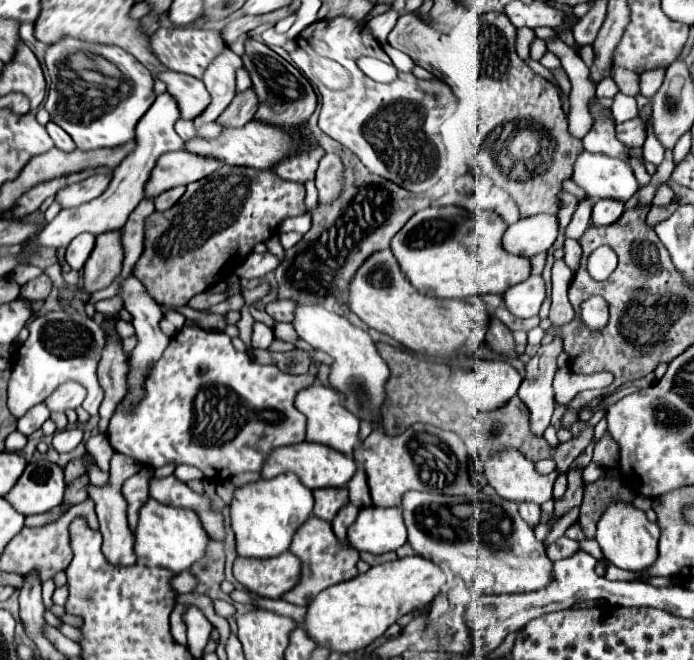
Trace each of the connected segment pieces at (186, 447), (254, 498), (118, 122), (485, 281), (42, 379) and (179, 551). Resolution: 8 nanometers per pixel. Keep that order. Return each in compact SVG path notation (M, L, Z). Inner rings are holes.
M184 327L172 339L162 359L144 381L144 399L132 411L118 409L110 419L108 439L116 453L154 469L166 463L198 467L206 479L226 481L236 473L260 471L264 459L280 445L302 443L306 417L292 405L296 391L314 383L312 375L286 375L274 365L260 365L248 353L238 353L230 337L200 327Z
M282 473L274 479L258 479L238 487L230 503L230 527L236 537L238 555L266 559L288 551L292 535L312 515L312 507L312 491L294 473Z
M64 37L46 49L46 65L52 77L50 95L46 99L50 119L64 127L82 151L118 147L132 141L136 123L156 99L154 75L118 45ZM98 67L106 67L106 75L98 73Z
M428 207L412 215L394 235L390 249L404 277L422 295L436 299L468 299L472 295L502 293L530 275L530 261L502 251L506 223L496 215L496 229L476 231L476 215L458 207Z
M50 311L46 315L36 317L28 325L28 339L18 349L16 359L12 363L12 375L8 383L8 411L12 417L20 419L30 407L42 403L58 385L66 379L74 379L86 387L88 395L82 407L90 415L98 415L100 401L104 391L96 377L96 367L100 359L100 351L104 347L104 331L94 323L94 319L86 317L84 311Z
M150 499L142 505L138 513L138 527L134 531L134 553L138 557L136 563L146 567L164 567L174 573L182 573L190 569L196 561L204 557L208 537L192 509L162 505L156 499Z

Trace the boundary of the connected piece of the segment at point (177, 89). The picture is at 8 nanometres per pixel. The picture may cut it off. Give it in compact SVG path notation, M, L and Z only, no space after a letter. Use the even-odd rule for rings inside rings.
M164 71L162 75L158 75L158 79L168 83L168 93L176 97L182 119L190 121L196 119L206 111L206 107L212 101L202 79L196 79L192 75L182 75L176 71Z

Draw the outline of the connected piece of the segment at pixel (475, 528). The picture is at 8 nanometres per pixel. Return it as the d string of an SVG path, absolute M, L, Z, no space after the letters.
M408 491L400 503L404 525L408 529L408 543L412 549L432 559L436 565L450 569L454 575L462 577L466 585L484 595L500 595L500 593L524 593L536 591L550 583L552 561L546 557L544 545L534 537L532 527L520 517L518 505L514 501L502 499L500 495L486 495L478 491L472 497L450 497L422 491Z

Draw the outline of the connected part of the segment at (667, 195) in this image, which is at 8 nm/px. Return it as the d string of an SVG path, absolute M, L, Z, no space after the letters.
M662 183L662 185L656 189L654 205L668 205L668 203L672 201L672 197L674 197L674 191L672 191L666 183Z

